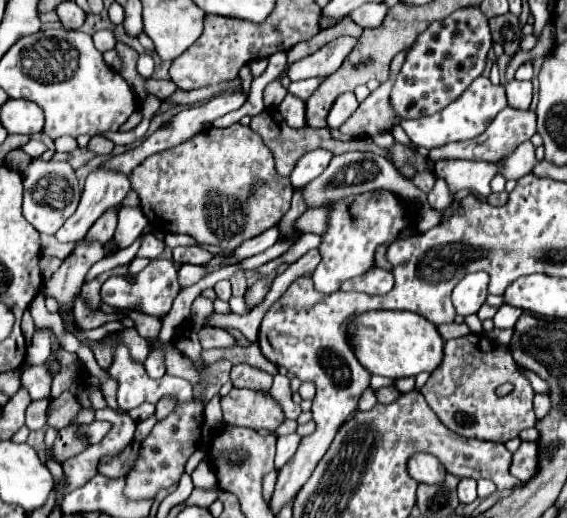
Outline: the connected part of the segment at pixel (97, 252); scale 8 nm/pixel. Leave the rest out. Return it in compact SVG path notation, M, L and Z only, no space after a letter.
M77 245L73 251L73 257L65 259L63 265L57 269L57 273L51 275L51 279L45 279L41 285L41 291L47 297L55 297L57 303L71 311L73 303L79 295L79 289L85 281L87 271L93 263L103 259L103 245Z

